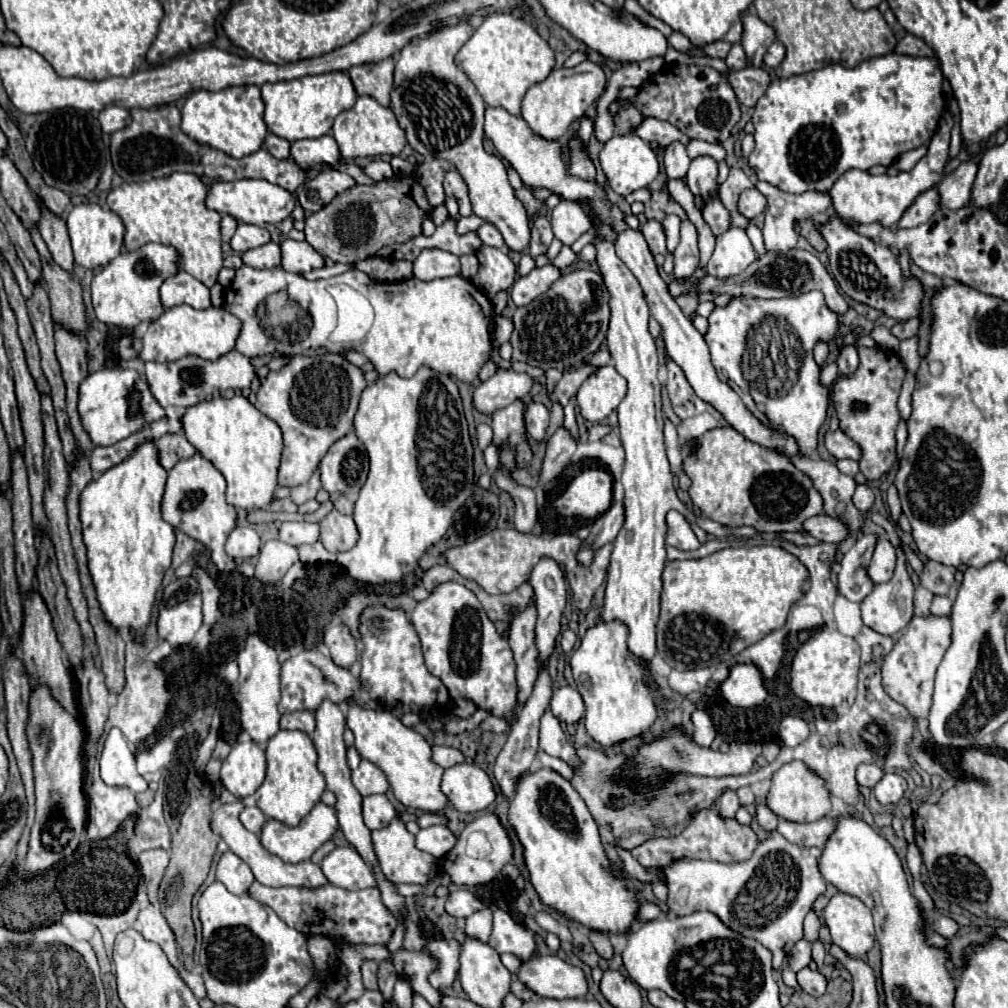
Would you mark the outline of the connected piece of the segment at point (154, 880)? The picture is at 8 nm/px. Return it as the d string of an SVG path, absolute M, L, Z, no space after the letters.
M164 849L144 851L138 855L138 865L140 865L140 873L144 877L148 899L154 907L158 907L156 893L158 893L158 885L162 881L166 865L168 865L168 851L164 851Z

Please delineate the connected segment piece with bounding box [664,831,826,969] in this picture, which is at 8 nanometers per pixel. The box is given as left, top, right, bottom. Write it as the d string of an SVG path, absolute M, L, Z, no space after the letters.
M768 831L764 841L758 841L756 851L744 863L716 863L716 861L696 861L696 859L680 859L664 869L668 877L668 907L678 915L688 915L694 911L712 911L716 913L730 929L742 933L744 937L752 937L770 949L774 961L774 969L778 969L788 957L790 949L796 941L802 939L802 921L806 913L812 909L816 897L826 891L826 881L818 871L822 849L820 847L800 847L788 843L778 831Z

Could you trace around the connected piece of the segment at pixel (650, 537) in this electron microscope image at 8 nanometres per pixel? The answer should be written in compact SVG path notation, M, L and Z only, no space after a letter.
M594 241L598 249L598 267L604 277L604 283L610 293L610 329L608 329L608 349L614 359L616 371L626 379L628 391L622 403L618 405L618 425L620 437L626 451L626 463L622 473L624 485L624 507L626 521L620 529L610 567L608 567L608 583L604 595L604 621L620 621L628 627L628 653L638 659L642 669L646 671L644 683L656 693L656 681L650 671L650 659L656 655L656 621L660 613L660 589L662 589L662 569L666 563L666 513L677 510L687 518L689 523L697 524L707 534L716 538L729 535L749 538L757 534L752 527L728 527L704 517L702 513L689 511L676 497L672 485L672 473L664 451L664 435L662 435L662 403L660 403L660 381L658 381L658 353L652 335L648 333L648 303L644 299L640 283L628 271L628 267L616 257L612 241Z

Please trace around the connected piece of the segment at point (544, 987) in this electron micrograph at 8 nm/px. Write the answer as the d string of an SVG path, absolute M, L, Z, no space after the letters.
M538 955L528 963L522 963L518 971L520 981L542 997L570 999L584 997L588 993L586 975L580 967L570 965L556 955Z

